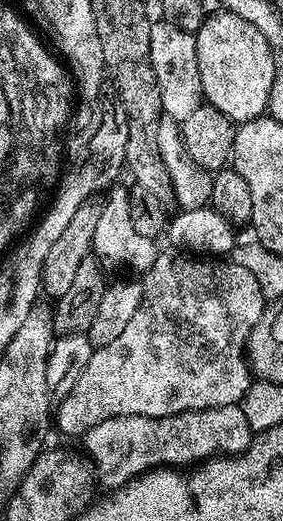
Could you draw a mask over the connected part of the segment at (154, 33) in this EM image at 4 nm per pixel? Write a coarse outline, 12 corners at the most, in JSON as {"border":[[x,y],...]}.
{"border":[[152,21],[149,48],[164,115],[205,102],[195,35]]}

